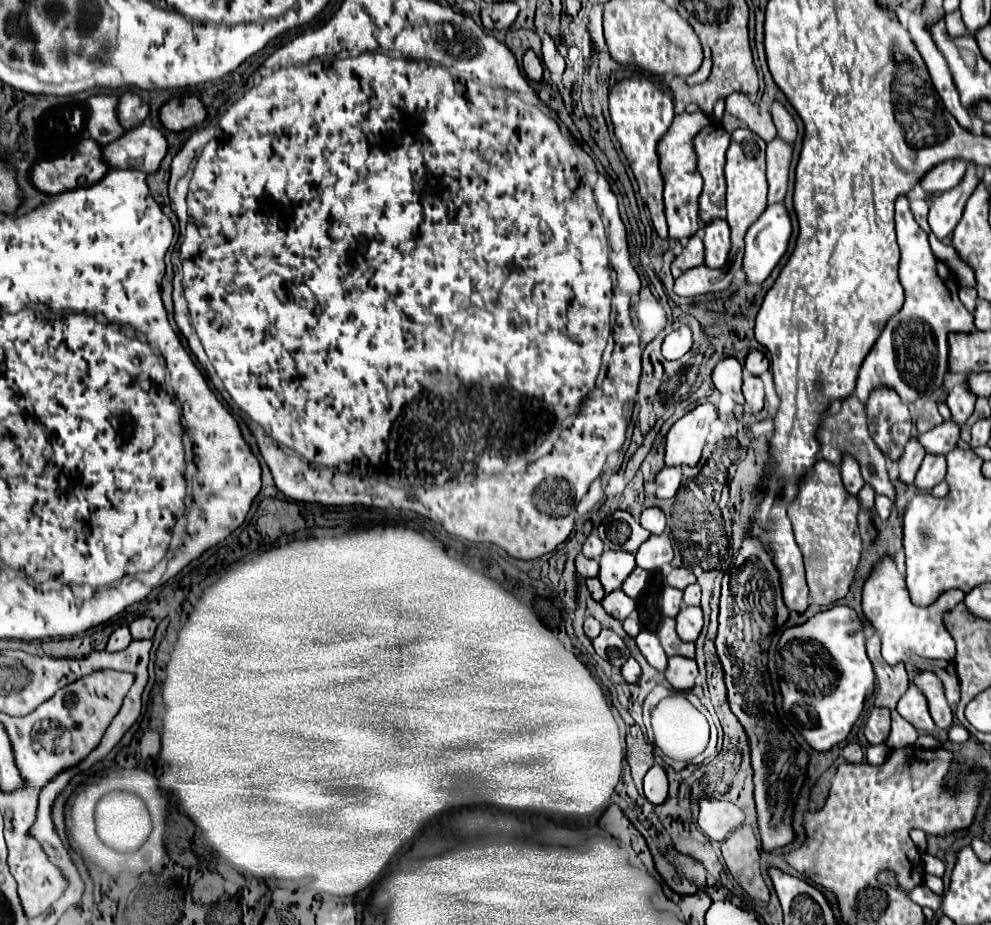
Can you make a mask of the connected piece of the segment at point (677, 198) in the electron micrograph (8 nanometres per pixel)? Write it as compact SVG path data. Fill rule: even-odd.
M703 112L677 114L673 118L669 132L657 144L659 168L661 168L661 176L665 182L665 216L667 216L667 224L669 224L669 238L673 238L673 240L689 238L699 228L699 224L697 224L697 210L699 210L697 198L703 188L703 178L699 176L697 166L695 166L693 138L695 138L695 132L699 132L699 128L707 126L709 122L711 122L709 116L705 116Z

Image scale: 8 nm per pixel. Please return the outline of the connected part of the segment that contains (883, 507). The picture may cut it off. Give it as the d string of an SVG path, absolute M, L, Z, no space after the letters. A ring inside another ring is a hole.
M875 496L875 510L879 514L881 520L887 520L891 514L891 500L887 500L887 496Z

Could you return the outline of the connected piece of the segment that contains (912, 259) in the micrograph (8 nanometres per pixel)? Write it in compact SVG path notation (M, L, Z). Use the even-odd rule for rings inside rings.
M899 196L895 200L895 224L897 242L901 248L899 282L905 290L905 304L885 324L879 340L873 344L869 356L861 364L855 394L863 404L871 388L879 382L893 386L905 402L935 392L947 374L947 334L951 330L975 330L973 314L963 308L963 302L958 297L956 277L943 262L933 256L927 234L913 218L907 196ZM937 268L947 269L942 278Z

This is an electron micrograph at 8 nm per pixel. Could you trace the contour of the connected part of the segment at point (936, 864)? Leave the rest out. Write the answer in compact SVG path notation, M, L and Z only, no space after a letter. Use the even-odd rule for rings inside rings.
M923 854L921 858L923 858L925 870L927 870L929 874L935 874L935 876L943 876L943 872L945 872L945 864L943 864L939 858L935 858L935 856L929 856L929 854Z

